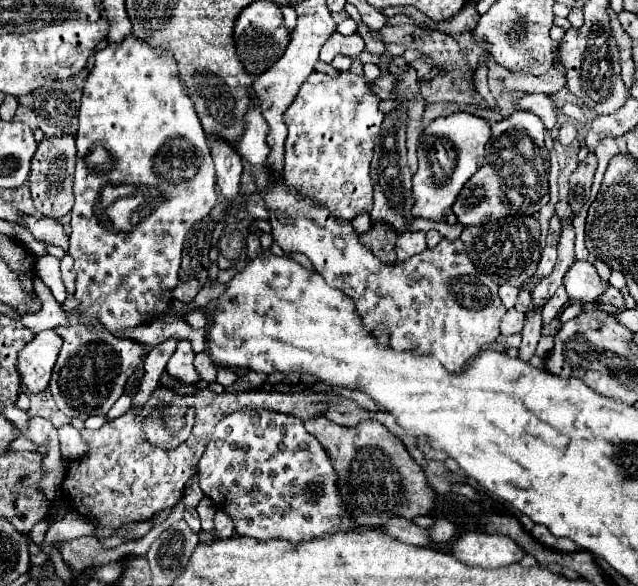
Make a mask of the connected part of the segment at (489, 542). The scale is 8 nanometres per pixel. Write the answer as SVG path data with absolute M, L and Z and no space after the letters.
M467 531L461 537L457 537L451 545L451 551L463 563L485 569L519 563L525 557L525 551L511 537L473 531Z

